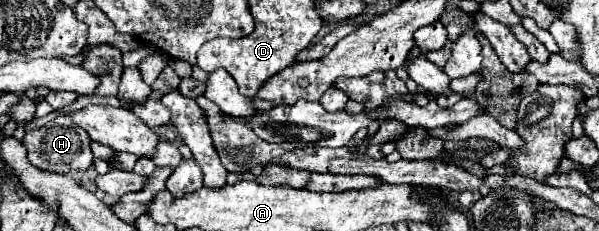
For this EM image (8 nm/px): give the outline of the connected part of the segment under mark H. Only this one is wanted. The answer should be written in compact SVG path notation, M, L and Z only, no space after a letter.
M69 116L55 118L47 126L27 132L25 138L21 140L21 144L27 148L27 158L33 166L37 166L41 170L51 170L57 174L65 174L69 170L89 170L93 164L93 154L91 154L89 142L91 142L91 138L87 136L87 132L83 128L79 128Z

